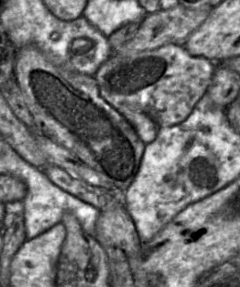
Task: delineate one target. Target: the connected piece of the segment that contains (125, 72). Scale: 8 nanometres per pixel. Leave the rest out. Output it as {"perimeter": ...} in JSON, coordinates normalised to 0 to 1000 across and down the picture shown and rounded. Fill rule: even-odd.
{"perimeter":[[[692,153],[538,195],[467,188],[388,261],[421,334],[504,401],[517,383],[613,397],[658,439],[750,432],[863,321],[900,216],[796,195],[763,160]]]}

